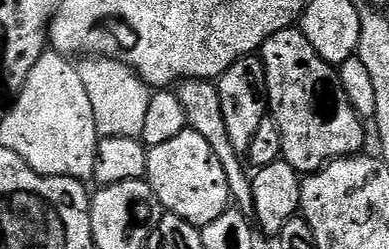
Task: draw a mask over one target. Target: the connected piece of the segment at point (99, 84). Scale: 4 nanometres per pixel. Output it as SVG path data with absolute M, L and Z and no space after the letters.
M96 56L87 59L84 65L78 66L81 83L85 83L89 102L92 103L93 119L96 120L96 131L100 138L133 137L142 138L145 127L145 114L149 111L152 86L145 84L139 74L122 60Z

